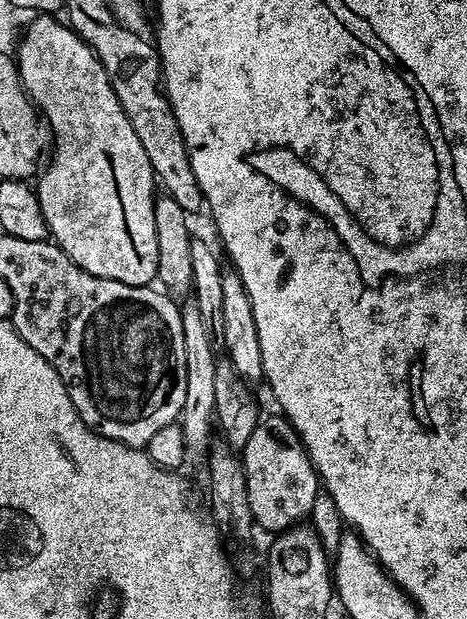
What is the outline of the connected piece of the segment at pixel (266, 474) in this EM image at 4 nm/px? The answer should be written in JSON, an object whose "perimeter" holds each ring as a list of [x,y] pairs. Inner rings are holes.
{"perimeter":[[[274,412],[270,418],[262,417],[257,423],[255,432],[251,432],[251,440],[247,440],[245,449],[240,451],[241,467],[245,473],[247,486],[247,504],[253,513],[253,521],[265,530],[282,532],[293,526],[304,523],[313,513],[313,505],[319,493],[317,470],[311,464],[309,454],[301,443],[295,428],[280,413]]]}

